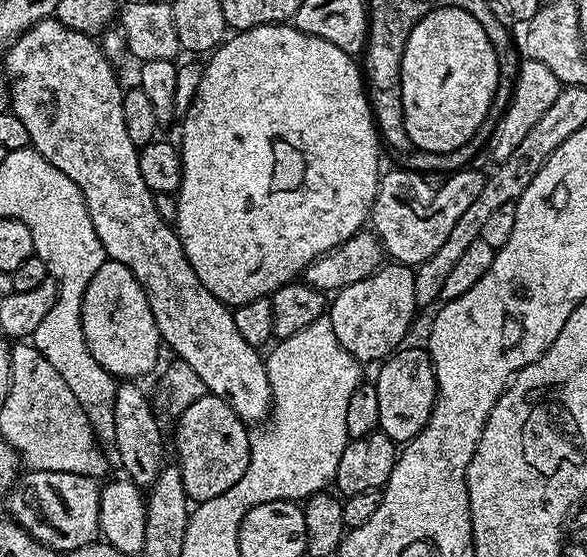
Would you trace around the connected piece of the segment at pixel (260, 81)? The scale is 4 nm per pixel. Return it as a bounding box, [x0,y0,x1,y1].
[174,23,381,306]

